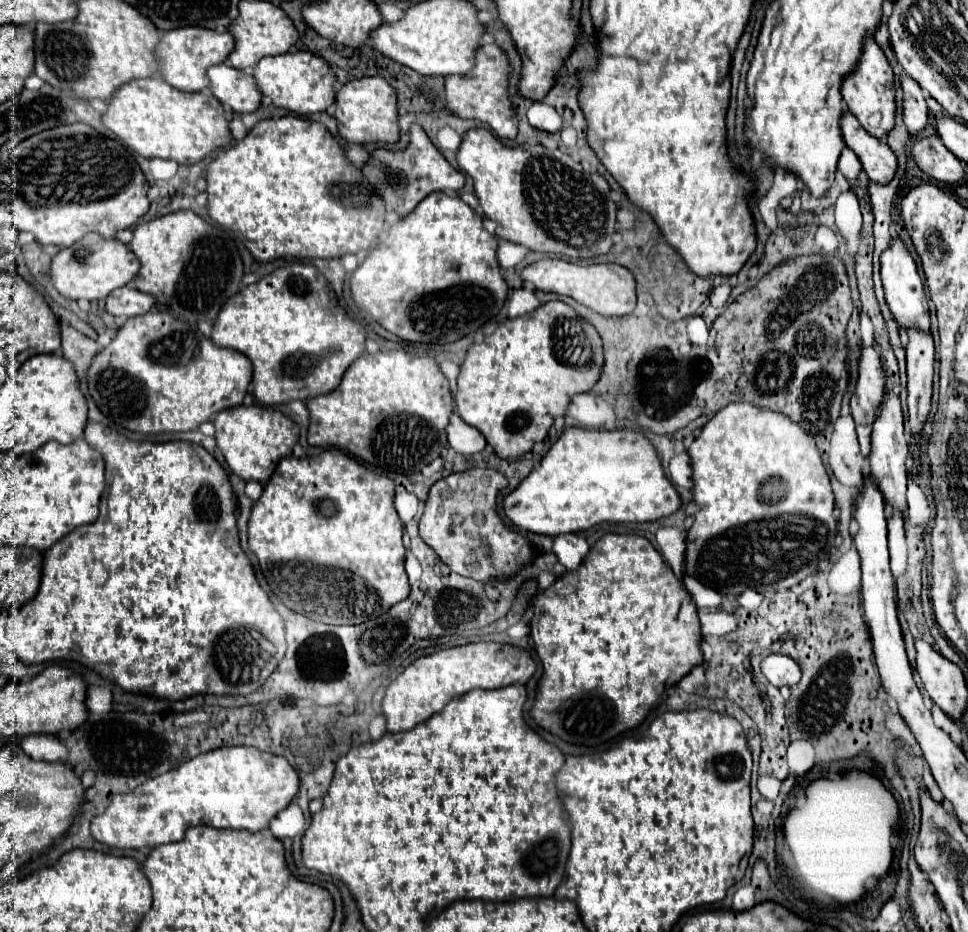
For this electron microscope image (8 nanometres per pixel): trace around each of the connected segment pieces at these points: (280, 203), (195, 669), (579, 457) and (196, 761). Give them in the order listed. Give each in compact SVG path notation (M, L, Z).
M298 116L260 120L246 138L208 164L208 214L214 222L238 235L258 262L270 262L286 254L296 258L338 258L370 248L382 232L384 202L364 188L362 180L362 174L346 160L344 150L322 124Z
M88 422L84 430L84 440L102 454L106 464L106 492L102 498L102 510L96 522L80 526L56 542L50 550L44 552L44 566L42 566L42 580L38 594L26 602L20 610L12 612L6 622L6 638L14 646L14 654L22 664L42 664L42 662L76 662L86 668L92 668L102 678L112 680L126 692L148 694L154 698L166 700L186 700L198 694L216 694L216 696L246 696L258 690L266 678L274 672L280 658L286 650L284 640L284 622L274 610L268 594L256 582L254 570L250 560L240 548L238 530L236 530L236 498L232 494L230 482L222 466L208 454L202 446L192 442L166 442L166 444L152 444L152 442L136 442L120 436L118 432L110 430L104 424Z
M570 426L566 428L566 432L562 432L562 436L552 444L552 448L546 452L546 456L542 458L540 466L534 468L520 484L516 490L512 490L510 494L504 496L502 500L502 510L504 516L520 530L528 530L534 534L544 534L544 536L558 536L558 534L570 534L570 532L584 532L590 526L596 526L600 522L654 522L660 520L672 512L676 512L680 508L680 498L674 490L674 486L668 482L668 478L664 476L664 470L660 466L660 460L652 448L652 444L638 432L628 432L628 430L586 430L586 428L578 428L578 426Z
M236 746L236 748L218 748L206 754L200 754L178 768L150 778L128 794L116 794L110 806L92 820L92 836L108 846L116 848L144 848L158 846L168 842L178 842L184 838L184 832L192 826L212 826L220 830L250 830L260 832L268 828L268 822L284 810L294 796L298 794L298 774L288 764L286 758L260 752L256 748Z

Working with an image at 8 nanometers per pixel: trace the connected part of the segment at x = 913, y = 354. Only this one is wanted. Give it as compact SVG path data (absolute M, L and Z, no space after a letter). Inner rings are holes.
M918 326L908 328L908 344L906 344L906 358L908 358L908 420L912 428L912 442L918 442L926 416L930 412L930 398L932 398L932 376L934 376L934 340L928 330L920 330Z

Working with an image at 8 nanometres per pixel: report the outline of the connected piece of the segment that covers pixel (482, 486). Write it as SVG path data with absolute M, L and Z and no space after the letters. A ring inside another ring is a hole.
M474 468L462 474L450 474L448 478L438 480L428 494L424 514L420 518L418 530L420 538L440 556L440 560L450 566L454 572L462 576L470 576L480 582L488 580L500 580L500 578L512 578L524 564L528 564L534 556L534 552L528 548L526 540L516 534L514 530L506 528L506 524L496 514L496 494L506 486L506 478L490 468Z

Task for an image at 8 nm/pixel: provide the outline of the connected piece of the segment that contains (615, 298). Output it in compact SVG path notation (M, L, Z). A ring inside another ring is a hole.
M544 258L526 266L520 274L524 282L534 284L540 292L554 292L562 296L570 296L586 308L602 314L602 316L624 316L624 312L632 312L636 306L636 282L630 270L618 264L592 264L578 266L563 259Z

